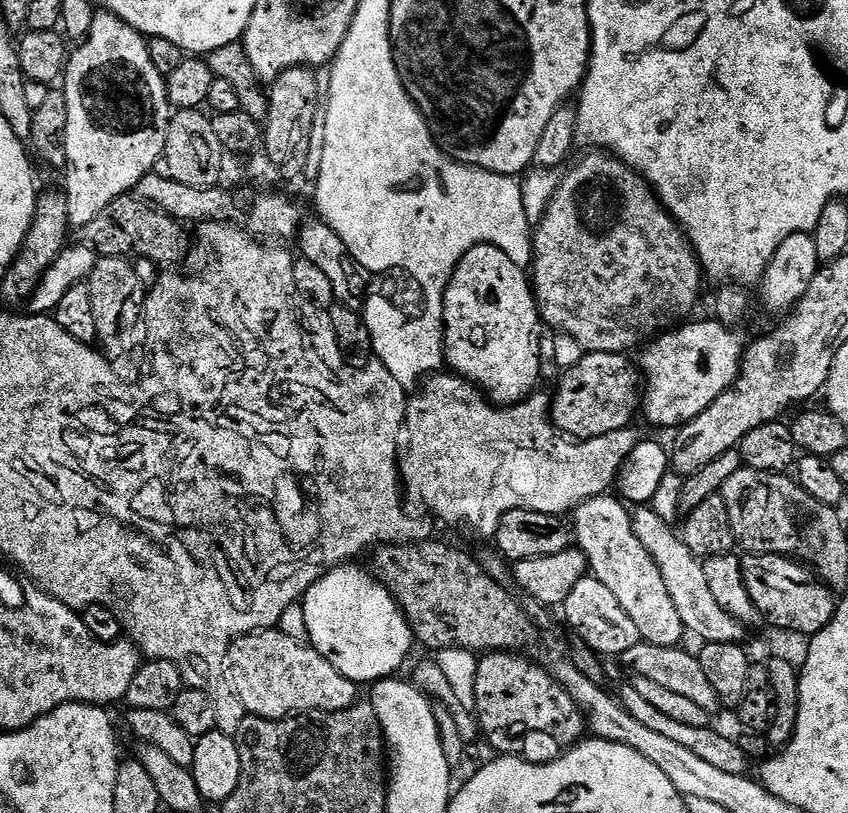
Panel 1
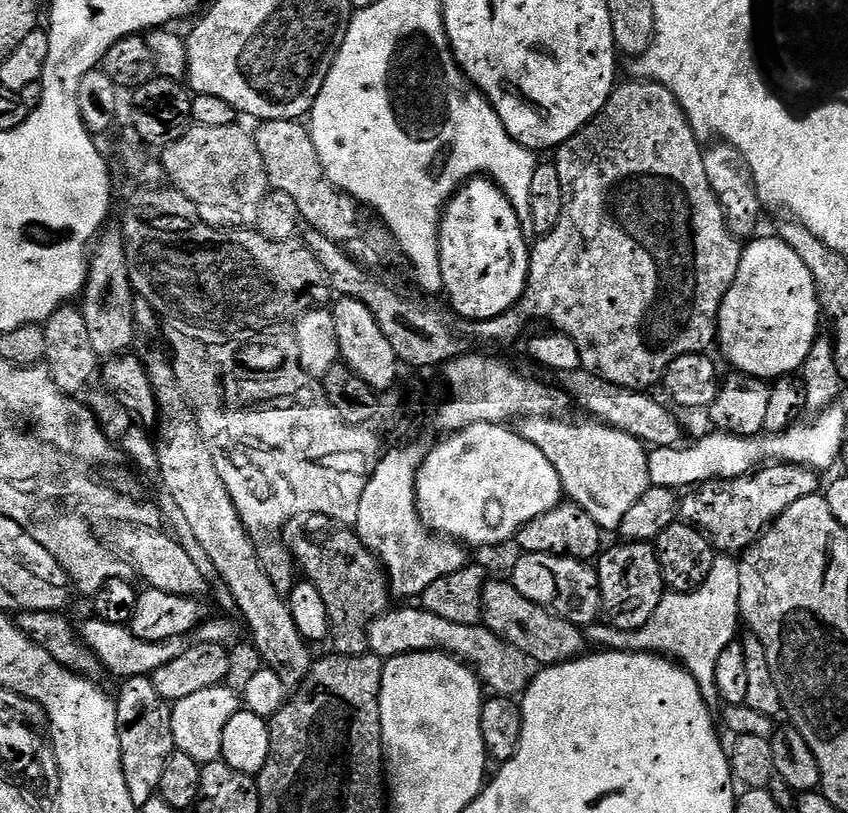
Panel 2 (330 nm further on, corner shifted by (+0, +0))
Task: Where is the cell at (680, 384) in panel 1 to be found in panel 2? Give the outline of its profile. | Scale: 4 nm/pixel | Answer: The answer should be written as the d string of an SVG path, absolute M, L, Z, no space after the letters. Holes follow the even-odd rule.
M779 235L762 236L753 239L749 243L753 244L749 248L747 245L740 253L738 274L720 307L718 348L720 344L725 358L736 367L733 369L737 373L771 382L782 376L799 373L803 369L816 337L822 332L822 309L816 283L806 262L802 262L802 258L798 258L798 254L794 254L794 250L790 250L790 246L782 242Z

